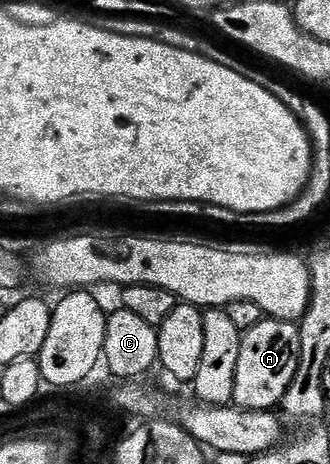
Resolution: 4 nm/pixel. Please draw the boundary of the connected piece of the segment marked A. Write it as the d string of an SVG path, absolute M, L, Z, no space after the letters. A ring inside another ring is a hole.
M263 317L255 329L244 332L239 349L239 365L235 365L233 403L243 411L273 411L280 408L287 385L299 369L301 328L297 323Z

